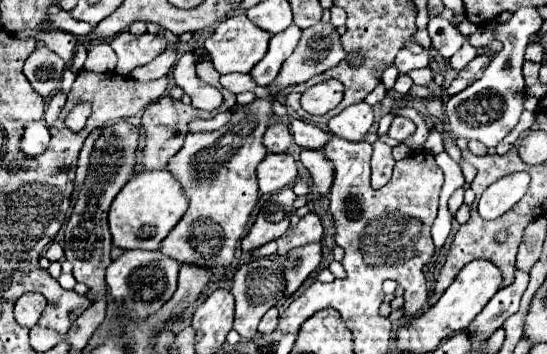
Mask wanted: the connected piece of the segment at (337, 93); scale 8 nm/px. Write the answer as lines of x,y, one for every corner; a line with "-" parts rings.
326,79
309,87
301,96
300,103
304,111
312,115
324,115
334,109
344,95
344,85
338,79

